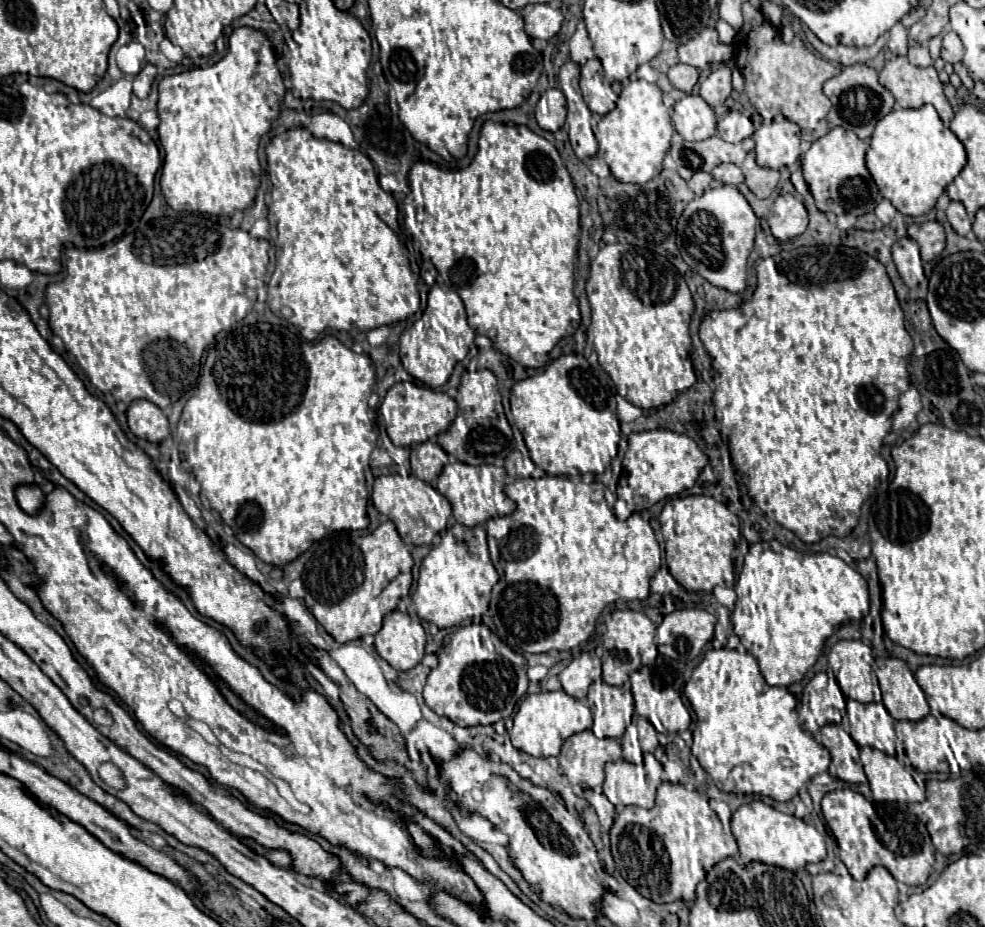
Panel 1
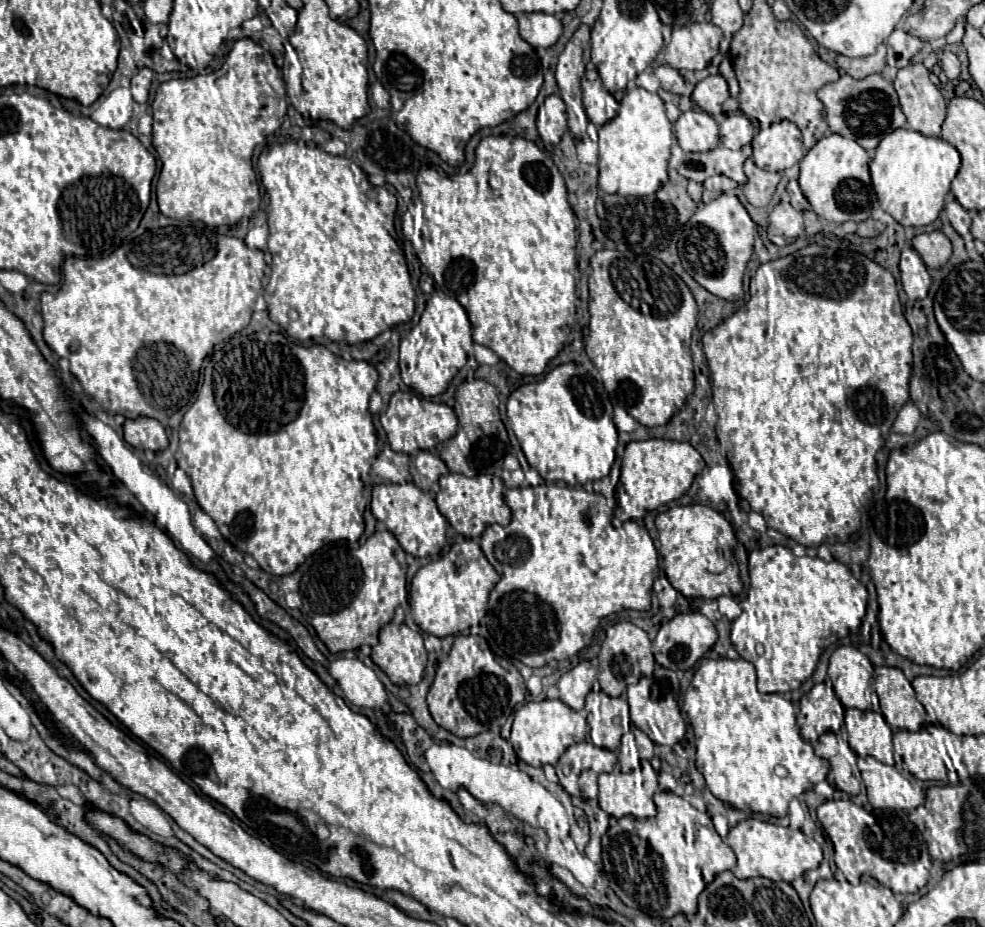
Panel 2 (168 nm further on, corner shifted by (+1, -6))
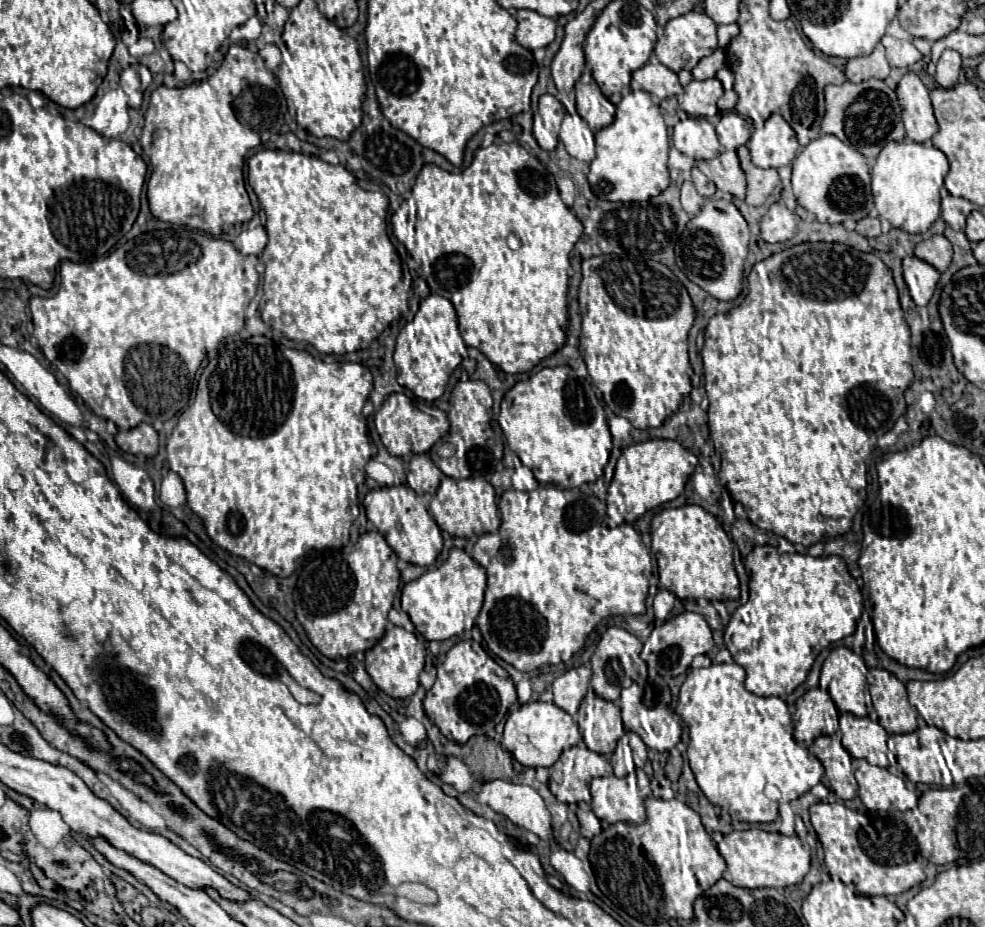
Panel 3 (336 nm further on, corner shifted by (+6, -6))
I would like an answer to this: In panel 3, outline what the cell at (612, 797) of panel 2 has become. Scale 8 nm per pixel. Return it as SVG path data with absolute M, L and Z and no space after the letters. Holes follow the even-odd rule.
M635 776L617 778L593 778L591 780L591 808L599 820L607 820L609 824L615 822L645 822L645 806L643 796L635 784Z

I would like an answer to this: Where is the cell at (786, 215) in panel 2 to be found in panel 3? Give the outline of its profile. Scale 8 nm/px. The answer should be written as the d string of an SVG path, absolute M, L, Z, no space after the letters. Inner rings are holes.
M783 202L769 206L761 220L761 238L769 244L787 242L797 234L797 214L791 212Z

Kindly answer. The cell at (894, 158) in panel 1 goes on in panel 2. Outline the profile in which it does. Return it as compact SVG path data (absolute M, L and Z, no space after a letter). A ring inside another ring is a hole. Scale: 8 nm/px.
M906 128L886 134L876 148L876 158L870 162L878 202L902 226L928 226L938 218L958 168L960 154L954 146L942 138L926 138Z

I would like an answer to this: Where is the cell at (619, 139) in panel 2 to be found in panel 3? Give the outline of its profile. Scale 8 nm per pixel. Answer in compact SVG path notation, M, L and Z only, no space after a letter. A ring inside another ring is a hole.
M633 74L623 80L623 90L615 93L629 93L617 104L615 120L595 132L597 158L591 162L589 184L595 196L611 202L643 202L661 194L670 184L667 172L669 154L669 132L661 116L661 108L653 102L649 92L630 90Z

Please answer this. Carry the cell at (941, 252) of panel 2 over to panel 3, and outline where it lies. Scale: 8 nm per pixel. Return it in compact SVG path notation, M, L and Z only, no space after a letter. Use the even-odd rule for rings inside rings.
M935 234L927 240L921 240L915 246L915 256L925 260L927 264L931 264L935 270L945 272L951 262L951 256L953 256L951 242L943 234Z

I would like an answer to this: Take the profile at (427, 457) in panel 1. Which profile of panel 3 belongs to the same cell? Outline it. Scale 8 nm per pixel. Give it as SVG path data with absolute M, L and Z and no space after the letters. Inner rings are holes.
M427 454L411 456L406 468L407 485L417 494L435 494L443 472L431 462Z

